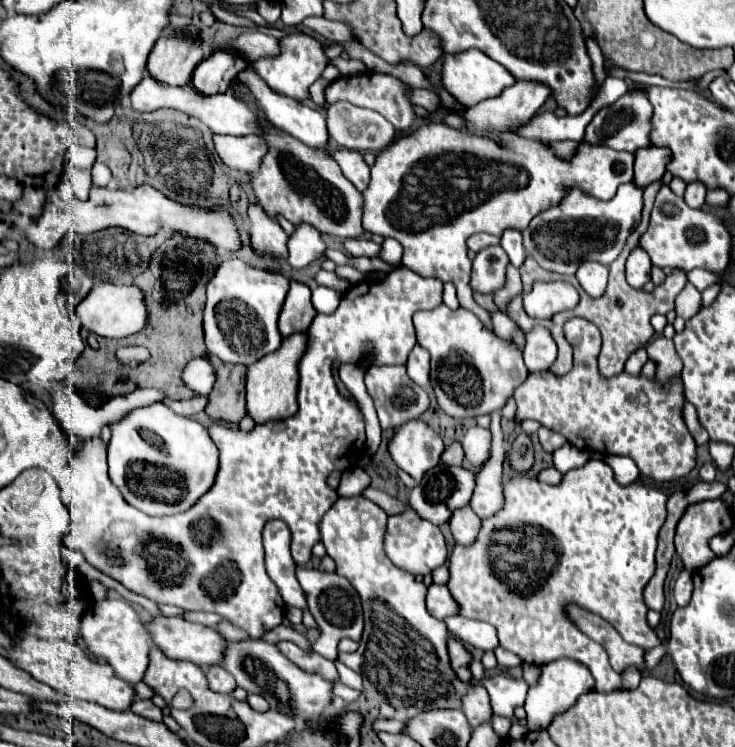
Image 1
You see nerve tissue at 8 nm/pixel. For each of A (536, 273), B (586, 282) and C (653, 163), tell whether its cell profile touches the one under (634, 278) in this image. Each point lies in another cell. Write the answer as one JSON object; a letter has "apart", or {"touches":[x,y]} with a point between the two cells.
{"A":{"touches":[624,272]},"B":"apart","C":"apart"}

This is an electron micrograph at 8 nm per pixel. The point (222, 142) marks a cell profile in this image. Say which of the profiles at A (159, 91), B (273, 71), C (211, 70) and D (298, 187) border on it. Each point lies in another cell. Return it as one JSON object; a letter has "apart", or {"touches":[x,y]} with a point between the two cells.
{"A":{"touches":[238,135]},"B":"apart","C":"apart","D":{"touches":[264,155]}}

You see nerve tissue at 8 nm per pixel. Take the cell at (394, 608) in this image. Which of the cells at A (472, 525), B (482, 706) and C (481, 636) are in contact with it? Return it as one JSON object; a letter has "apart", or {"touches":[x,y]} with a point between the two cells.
{"A":"apart","B":{"touches":[462,697]},"C":{"touches":[446,626]}}

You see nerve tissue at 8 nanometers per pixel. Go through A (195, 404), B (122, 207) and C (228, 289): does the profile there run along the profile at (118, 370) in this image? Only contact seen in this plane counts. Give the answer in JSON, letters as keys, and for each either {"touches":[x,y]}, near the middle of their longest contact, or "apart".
{"A":{"touches":[182,399]},"B":{"touches":[198,236]},"C":{"touches":[204,307]}}

